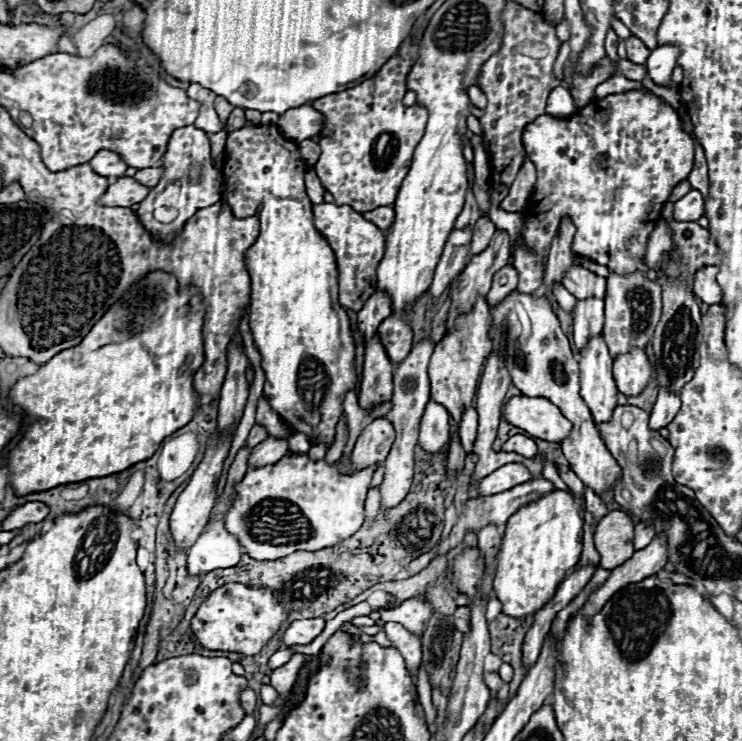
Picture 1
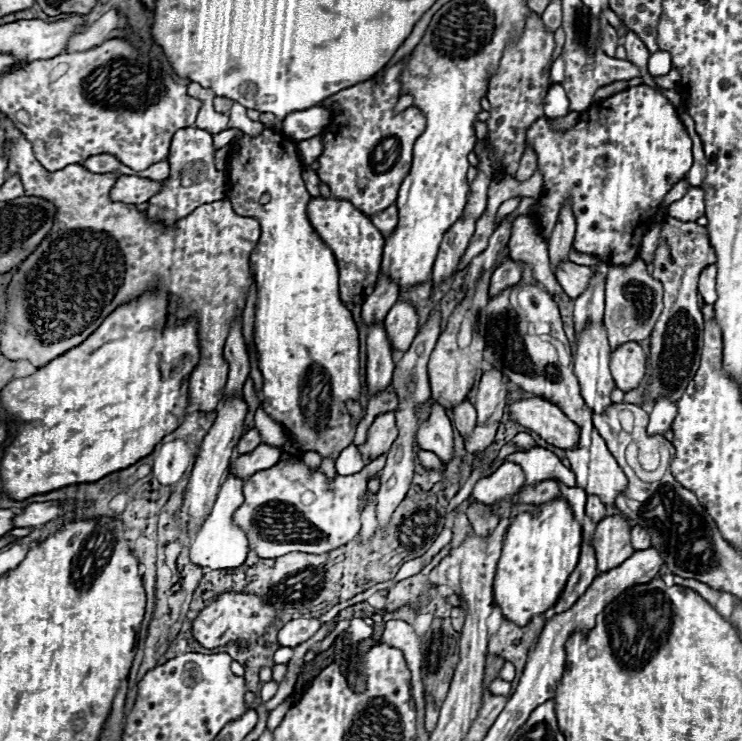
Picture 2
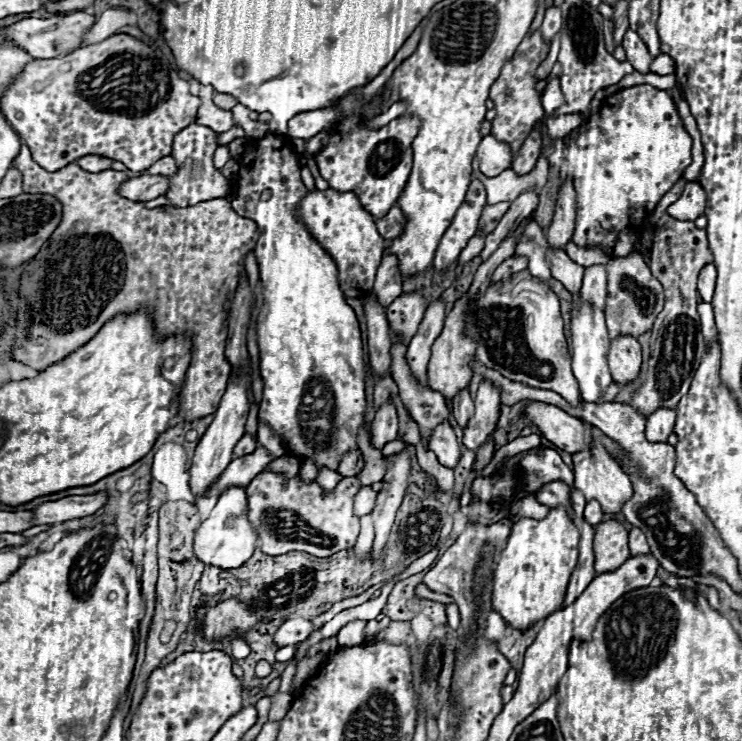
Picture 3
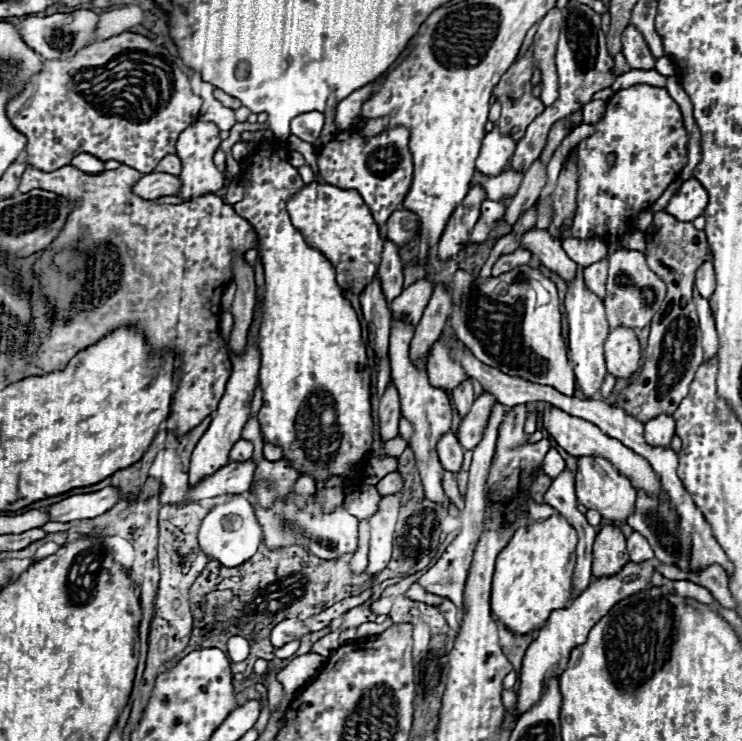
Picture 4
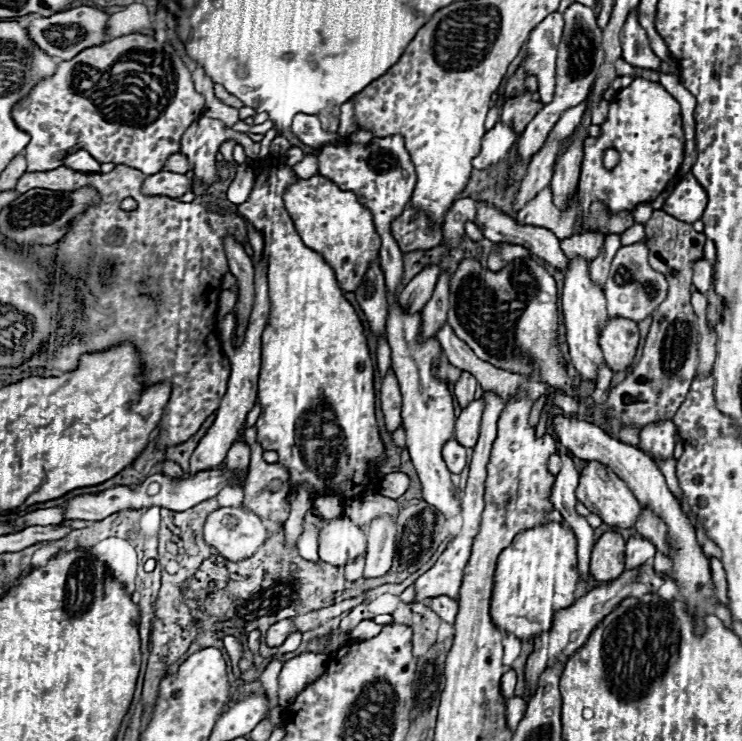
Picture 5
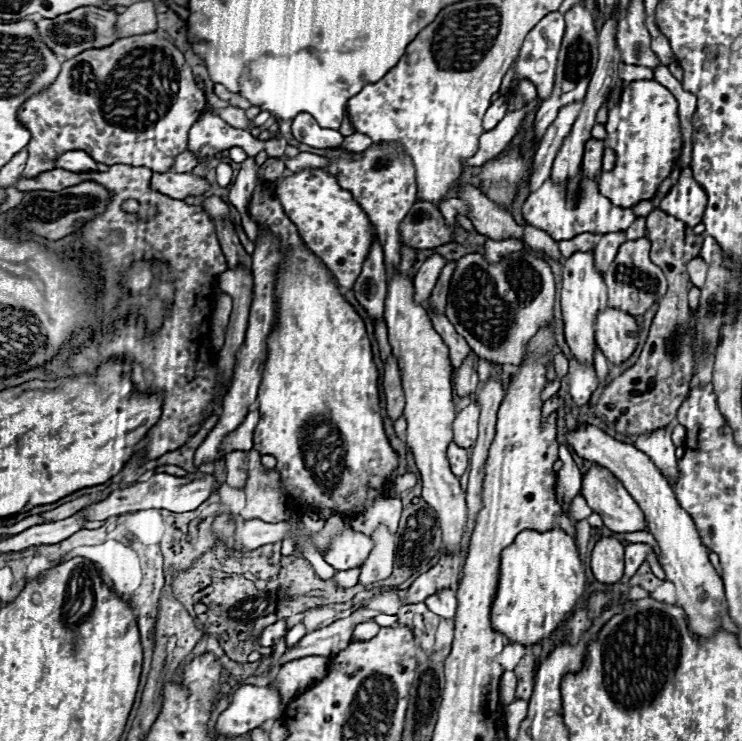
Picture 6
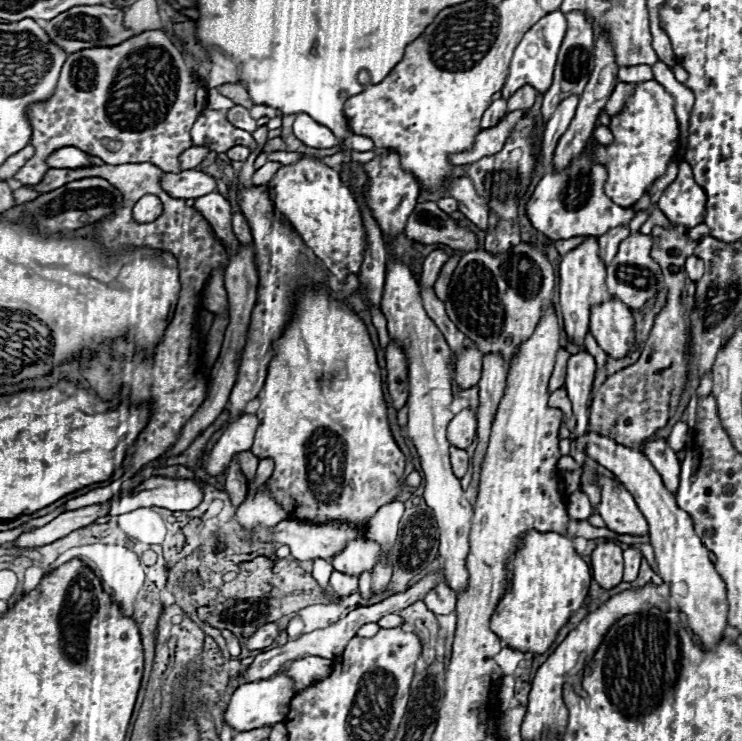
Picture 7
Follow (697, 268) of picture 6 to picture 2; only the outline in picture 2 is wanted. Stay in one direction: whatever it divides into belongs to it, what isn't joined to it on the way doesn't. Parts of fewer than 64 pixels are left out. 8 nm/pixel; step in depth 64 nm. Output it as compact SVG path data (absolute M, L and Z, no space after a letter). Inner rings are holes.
M708 266L700 272L698 294L704 298L706 304L714 304L718 300L718 294L716 294L716 268L714 266Z

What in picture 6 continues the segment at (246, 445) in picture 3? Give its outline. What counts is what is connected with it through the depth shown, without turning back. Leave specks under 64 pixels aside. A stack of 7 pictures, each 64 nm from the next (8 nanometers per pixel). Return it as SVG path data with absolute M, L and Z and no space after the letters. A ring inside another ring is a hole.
M232 450L224 456L226 470L228 470L226 484L230 484L234 488L244 488L244 484L246 484L246 456L248 456L248 452L244 452L244 450Z

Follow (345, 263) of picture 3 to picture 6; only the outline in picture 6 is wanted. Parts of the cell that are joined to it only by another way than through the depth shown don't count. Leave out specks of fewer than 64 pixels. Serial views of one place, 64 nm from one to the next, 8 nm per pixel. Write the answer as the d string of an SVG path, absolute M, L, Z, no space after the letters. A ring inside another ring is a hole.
M322 168L284 176L276 188L276 194L284 212L296 224L298 234L308 250L312 250L326 264L340 288L352 290L356 278L362 272L362 264L368 258L370 246L374 244L368 214L360 208L352 194L348 190L342 190L336 178Z

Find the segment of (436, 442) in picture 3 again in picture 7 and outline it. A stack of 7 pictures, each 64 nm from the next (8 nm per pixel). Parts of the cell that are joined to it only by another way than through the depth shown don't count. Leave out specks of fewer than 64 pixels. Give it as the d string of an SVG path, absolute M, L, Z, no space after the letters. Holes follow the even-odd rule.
M450 446L450 462L452 462L454 474L456 474L458 478L462 478L462 476L466 474L466 470L468 470L470 458L468 458L468 454L466 454L464 450L460 450L460 448L456 448L456 446Z

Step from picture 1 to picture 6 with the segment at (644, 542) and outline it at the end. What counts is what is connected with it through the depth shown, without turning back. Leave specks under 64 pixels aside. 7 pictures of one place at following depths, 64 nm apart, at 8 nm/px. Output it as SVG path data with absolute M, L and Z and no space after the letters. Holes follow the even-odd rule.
M626 544L626 572L624 572L624 580L630 580L634 576L634 572L640 568L640 564L646 560L646 556L650 554L652 546L648 544Z

